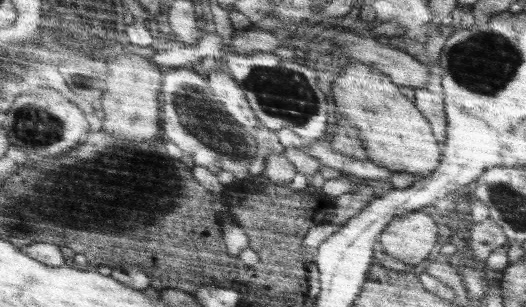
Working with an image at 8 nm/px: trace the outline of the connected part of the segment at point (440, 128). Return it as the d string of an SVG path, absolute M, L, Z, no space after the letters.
M413 88L415 91L414 103L428 115L428 121L434 129L436 140L444 143L447 140L446 99L443 94L433 93L427 88Z

